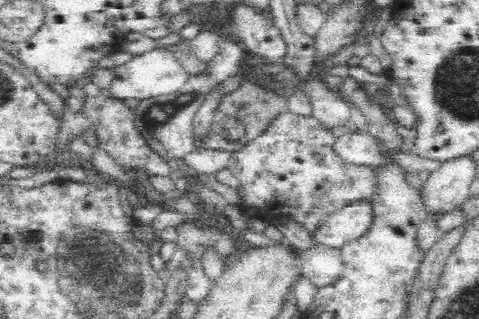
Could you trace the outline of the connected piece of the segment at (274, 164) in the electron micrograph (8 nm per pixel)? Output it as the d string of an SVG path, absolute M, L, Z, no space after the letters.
M283 110L268 121L265 130L234 151L227 168L241 181L240 195L246 200L243 204L251 216L258 217L264 224L271 219L288 218L301 221L309 232L313 232L329 214L357 201L368 200L373 195L377 179L370 166L359 166L341 160L335 153L334 137L312 114L301 115Z

